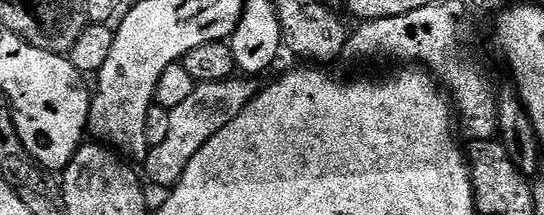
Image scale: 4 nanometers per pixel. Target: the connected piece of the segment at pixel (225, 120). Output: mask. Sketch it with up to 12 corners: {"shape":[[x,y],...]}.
{"shape":[[248,76],[201,82],[149,149],[147,179],[175,186],[256,99]]}

